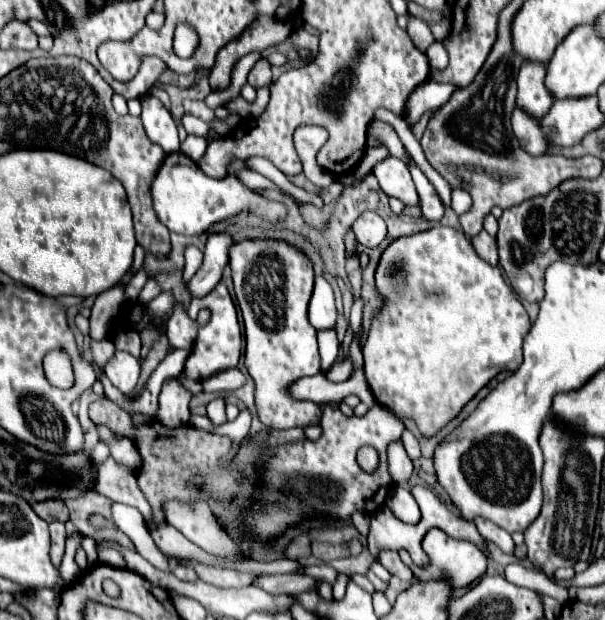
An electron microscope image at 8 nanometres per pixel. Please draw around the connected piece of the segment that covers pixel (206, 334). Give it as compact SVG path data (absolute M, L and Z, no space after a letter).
M219 282L215 286L215 290L211 294L207 294L205 298L191 300L191 306L189 306L189 312L187 312L189 318L197 320L197 314L199 314L201 308L207 308L211 312L211 318L205 326L199 328L193 350L191 350L191 354L185 362L185 374L193 380L207 380L209 376L213 376L221 370L235 368L237 362L239 362L239 356L241 356L241 328L239 328L239 322L237 322L235 304L233 304L223 282Z

